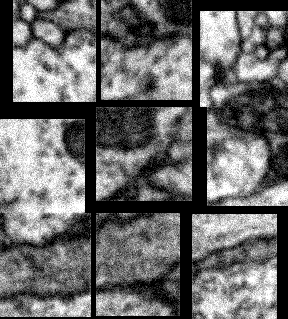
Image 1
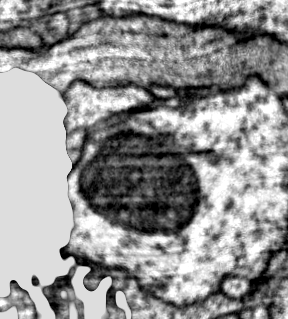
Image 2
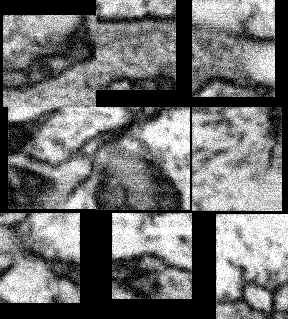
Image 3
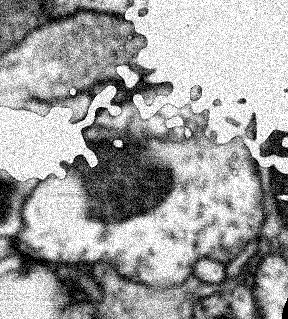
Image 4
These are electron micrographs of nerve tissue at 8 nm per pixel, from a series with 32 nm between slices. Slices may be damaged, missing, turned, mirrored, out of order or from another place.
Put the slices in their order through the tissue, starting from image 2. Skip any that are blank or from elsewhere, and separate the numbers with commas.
2, 4, 3, 1

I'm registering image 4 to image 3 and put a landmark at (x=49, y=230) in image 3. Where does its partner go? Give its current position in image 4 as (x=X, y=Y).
(x=48, y=236)

